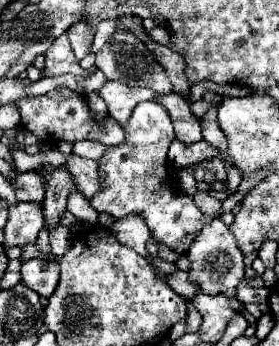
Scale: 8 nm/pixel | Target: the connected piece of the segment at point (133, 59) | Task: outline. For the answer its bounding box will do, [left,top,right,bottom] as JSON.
[95,31,171,93]

